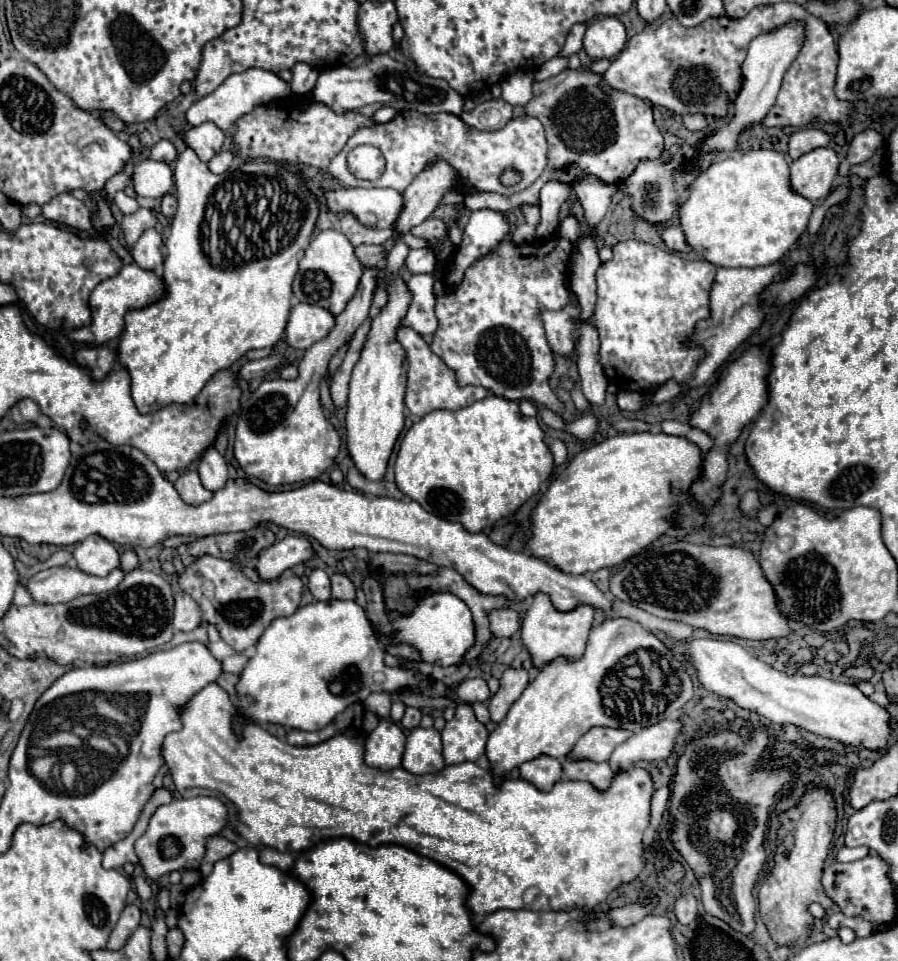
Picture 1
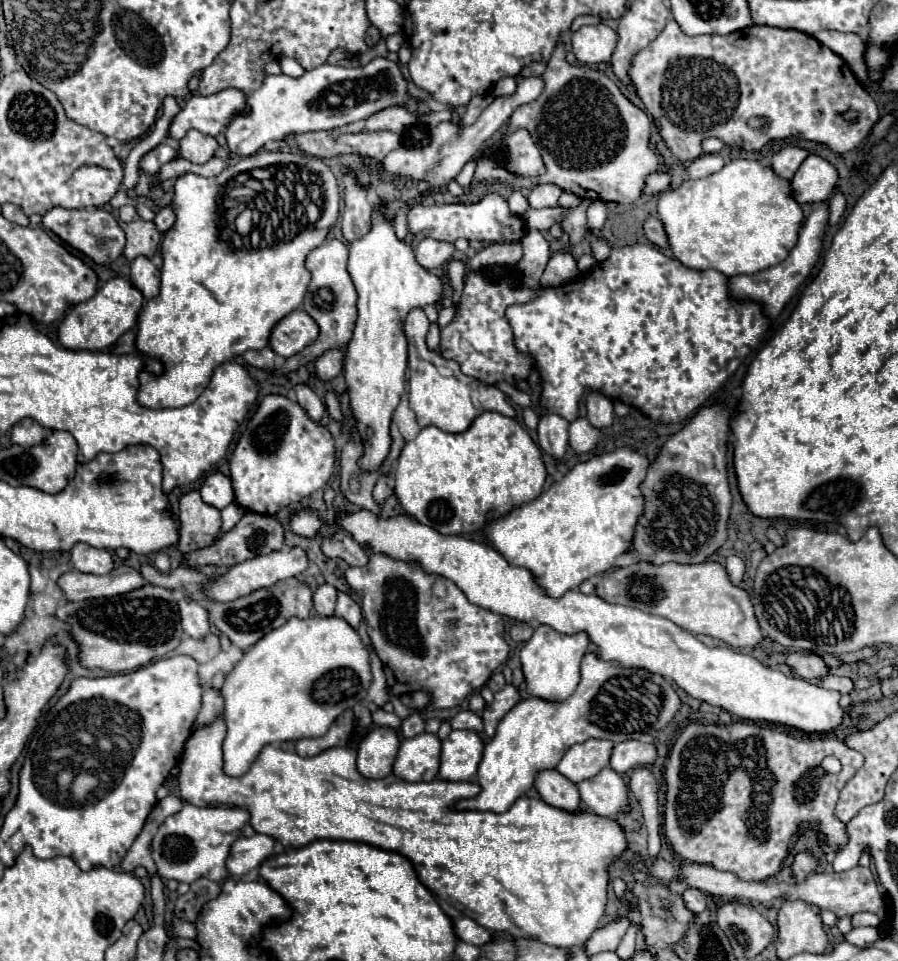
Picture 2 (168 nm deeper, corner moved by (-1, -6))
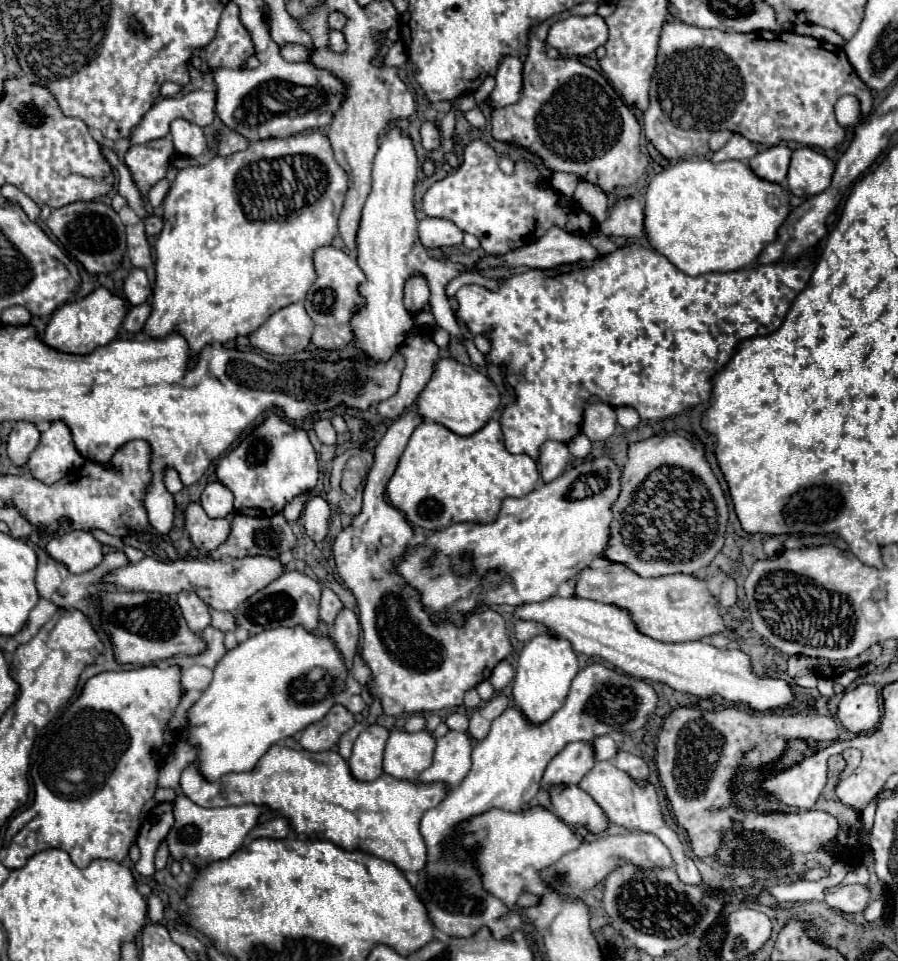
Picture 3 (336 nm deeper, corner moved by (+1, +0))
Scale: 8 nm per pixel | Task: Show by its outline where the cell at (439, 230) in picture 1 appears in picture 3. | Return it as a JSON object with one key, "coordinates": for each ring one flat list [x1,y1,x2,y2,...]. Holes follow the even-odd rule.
{"coordinates":[[473,141,465,147,463,165,447,175,423,197,423,211,427,217,447,219,461,231,475,235,489,255,501,255,509,249,519,249,541,237,551,225,569,233,585,235,595,227,595,221,575,203,559,207,559,193,541,187,541,175,529,163,517,163,513,175,505,175,497,165,495,151,483,141]]}

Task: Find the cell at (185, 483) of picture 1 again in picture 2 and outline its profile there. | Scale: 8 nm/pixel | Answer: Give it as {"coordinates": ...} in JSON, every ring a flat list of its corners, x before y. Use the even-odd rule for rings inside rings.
{"coordinates":[[197,491,179,499,179,551,191,553,219,539,221,513,203,503]]}

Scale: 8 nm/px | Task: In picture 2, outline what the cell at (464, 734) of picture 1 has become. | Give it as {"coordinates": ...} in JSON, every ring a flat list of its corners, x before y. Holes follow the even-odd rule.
{"coordinates":[[451,731,443,741,439,777,445,781,473,781,483,753,483,741,475,731]]}

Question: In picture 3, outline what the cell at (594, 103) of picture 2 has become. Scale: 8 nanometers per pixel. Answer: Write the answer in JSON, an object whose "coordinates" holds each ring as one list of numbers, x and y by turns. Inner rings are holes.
{"coordinates":[[579,3,573,9,547,19,545,23,541,23,539,27,531,31,529,53,523,65,523,95,517,103,493,111,493,139,503,141,513,147,525,147,529,153,539,157,549,171,563,171,563,173,577,175,579,179,601,187,605,193,611,193,617,187,633,187,647,171,649,157,643,155,639,147,641,125,637,117,633,115,633,111,623,103,619,93,613,89,613,85,607,81,605,75,597,73,595,69,583,65,577,59,551,59,545,53,549,27,571,15,585,17,589,15,587,9,591,9,591,15,593,15,597,5]]}

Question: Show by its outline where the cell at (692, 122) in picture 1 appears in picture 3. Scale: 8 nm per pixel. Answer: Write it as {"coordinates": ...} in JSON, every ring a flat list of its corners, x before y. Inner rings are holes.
{"coordinates":[[715,131,713,135,711,135,711,139,709,139,709,145,711,145,711,151,717,151,717,149,721,149,729,139,731,139,731,131]]}

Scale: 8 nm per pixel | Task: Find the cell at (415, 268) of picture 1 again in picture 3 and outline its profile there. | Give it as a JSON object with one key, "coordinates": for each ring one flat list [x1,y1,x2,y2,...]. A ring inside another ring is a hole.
{"coordinates":[[425,217,419,223,419,239,427,249,441,249,459,245,463,241,461,231,447,219,431,219]]}

